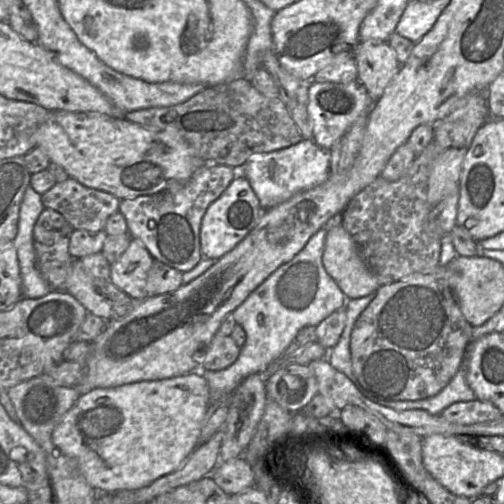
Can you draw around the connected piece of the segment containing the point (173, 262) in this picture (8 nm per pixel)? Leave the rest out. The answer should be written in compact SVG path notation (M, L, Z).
M206 163L181 185L171 185L152 195L120 200L118 211L126 220L131 239L139 240L154 260L184 273L192 270L202 259L200 227L207 208L226 190L234 178L231 166Z

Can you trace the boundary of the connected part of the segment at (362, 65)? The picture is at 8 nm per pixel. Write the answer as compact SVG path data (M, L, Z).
M359 41L353 50L358 81L373 101L383 95L386 87L399 71L400 64L394 49L386 41Z

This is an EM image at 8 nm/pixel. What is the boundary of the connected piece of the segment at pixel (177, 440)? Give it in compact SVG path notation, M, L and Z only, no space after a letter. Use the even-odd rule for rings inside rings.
M200 371L164 380L140 381L114 388L96 388L80 395L74 406L65 414L65 416L62 417L53 429L51 439L55 447L57 447L63 454L76 460L81 475L98 493L136 490L148 486L155 480L181 468L181 466L200 444L202 422L205 418L209 405L209 386Z

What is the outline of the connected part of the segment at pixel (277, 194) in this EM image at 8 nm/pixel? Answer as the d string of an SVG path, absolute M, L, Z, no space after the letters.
M305 138L281 150L255 153L241 167L263 210L287 201L300 191L324 183L330 175L328 151L319 147L312 139Z

